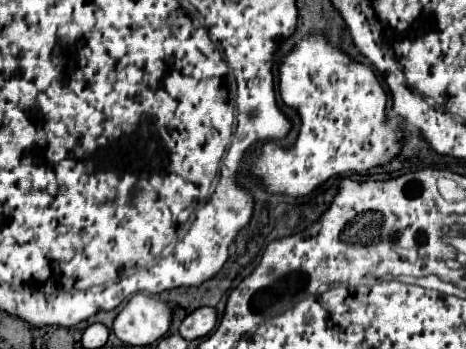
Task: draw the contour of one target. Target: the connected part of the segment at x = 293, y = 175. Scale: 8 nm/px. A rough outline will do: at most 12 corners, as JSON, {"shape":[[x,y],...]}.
{"shape":[[324,35],[280,65],[302,125],[242,173],[308,195],[400,151],[384,87]]}

